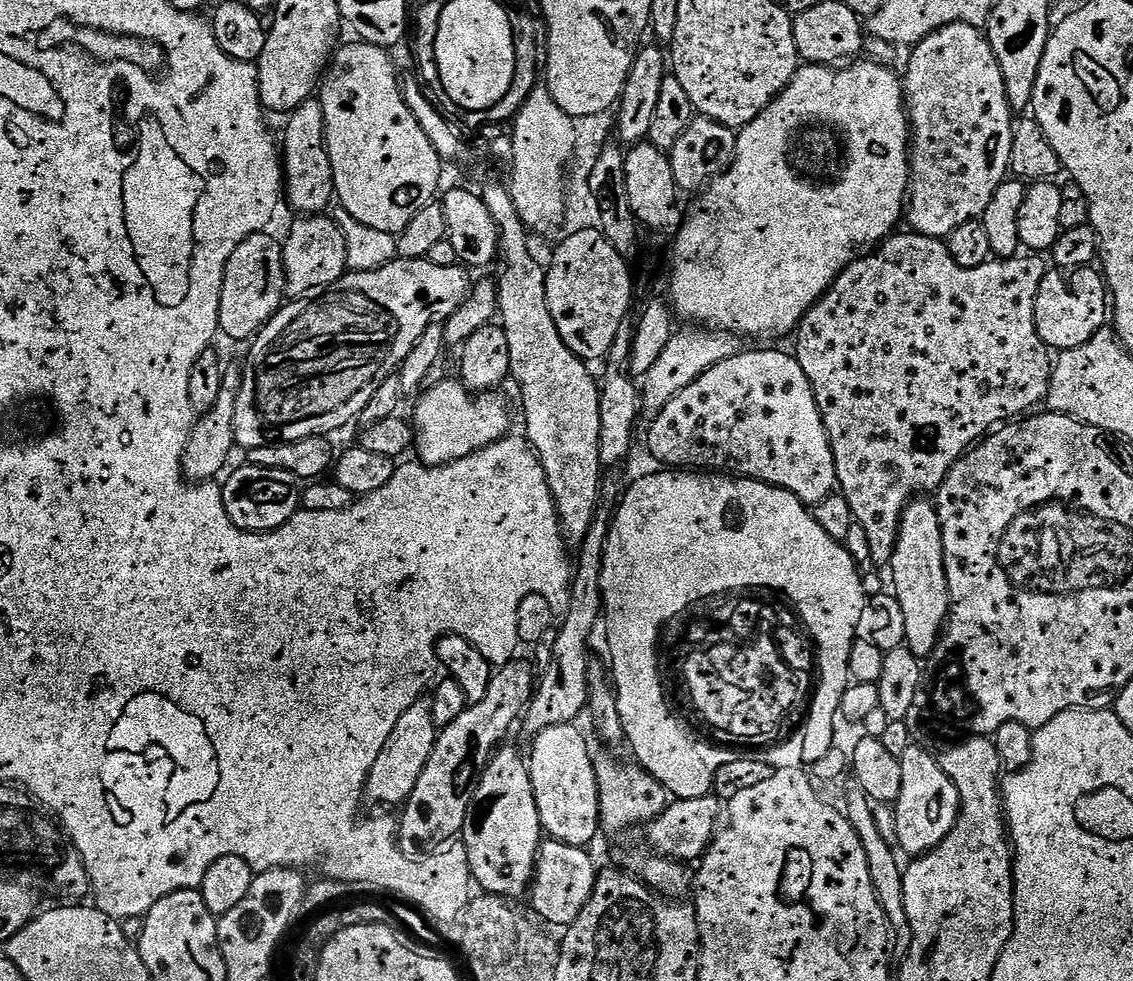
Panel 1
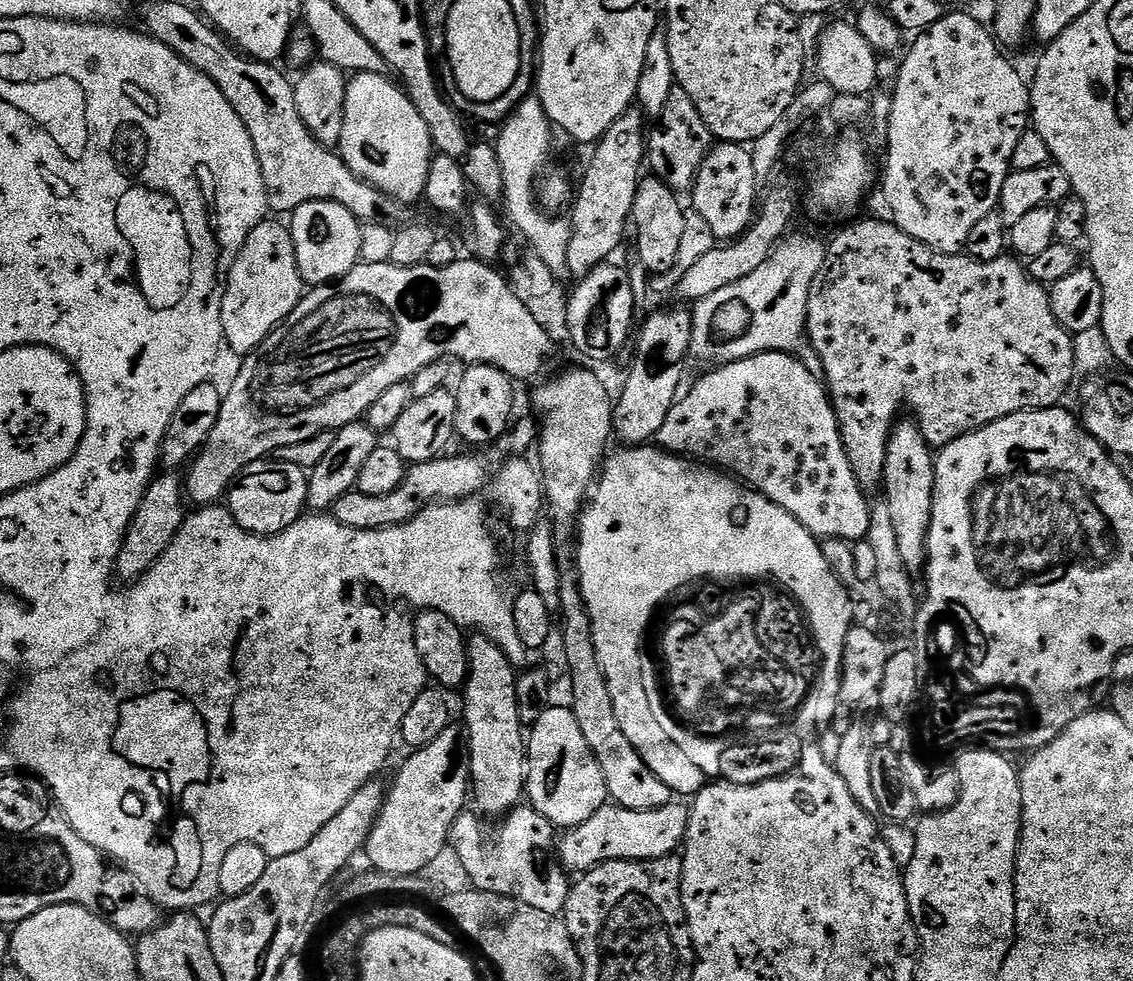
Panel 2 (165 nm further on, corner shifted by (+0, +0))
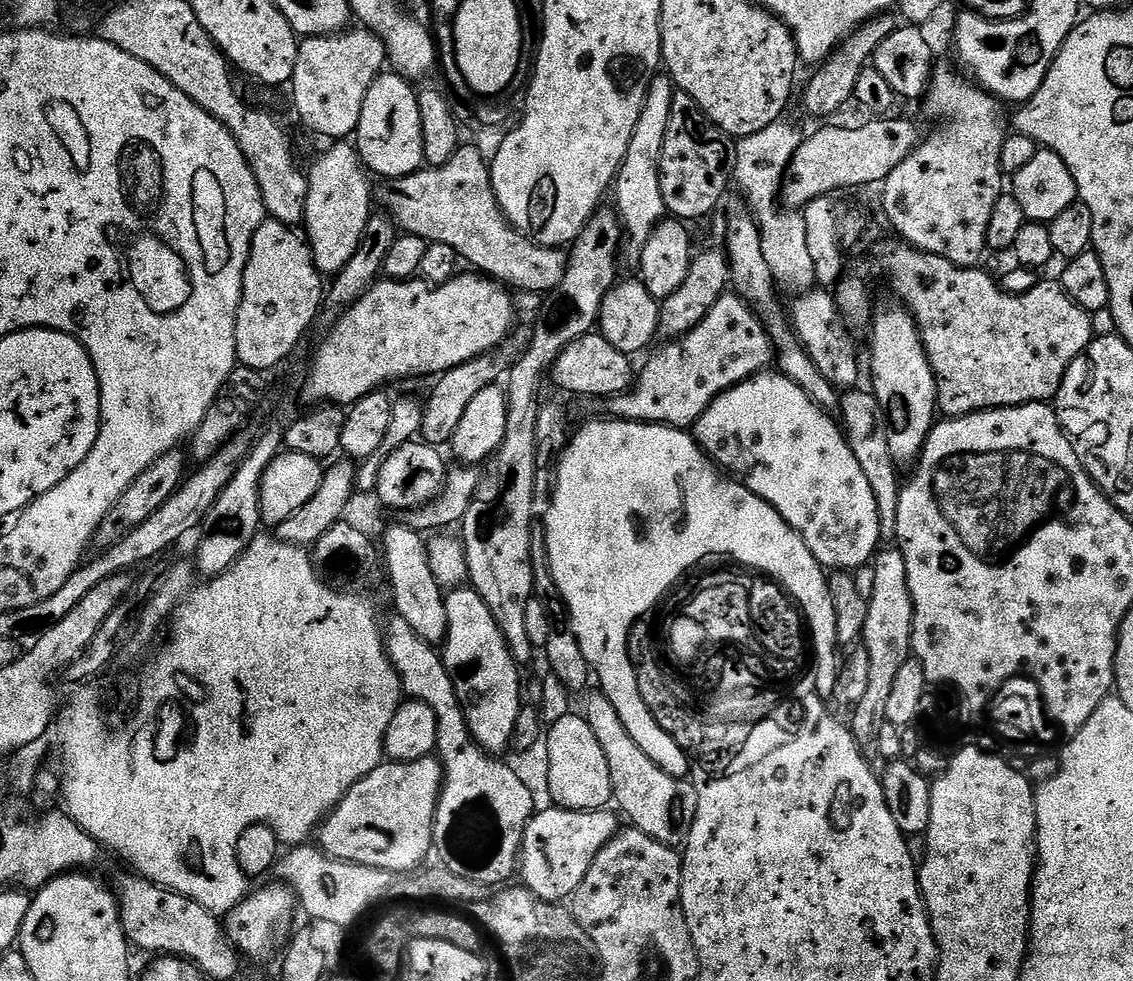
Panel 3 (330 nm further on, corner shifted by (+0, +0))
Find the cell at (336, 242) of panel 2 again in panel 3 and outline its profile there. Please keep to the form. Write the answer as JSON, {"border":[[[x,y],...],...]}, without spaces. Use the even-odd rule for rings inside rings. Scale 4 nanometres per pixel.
{"border":[[[336,142],[316,160],[312,172],[307,173],[308,193],[304,211],[303,231],[316,268],[322,274],[340,272],[350,262],[358,250],[368,225],[374,214],[374,188],[368,179],[369,173],[360,163],[360,153],[348,142]]]}

